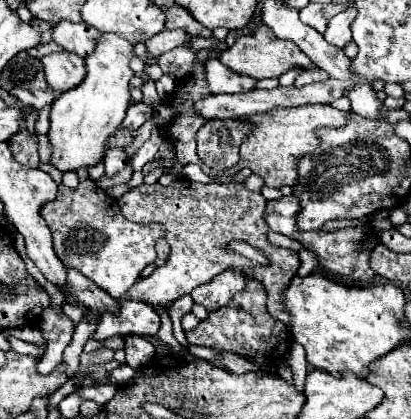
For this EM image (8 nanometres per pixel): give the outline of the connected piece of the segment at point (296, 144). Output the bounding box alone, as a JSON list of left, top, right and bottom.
[228,106,348,188]

